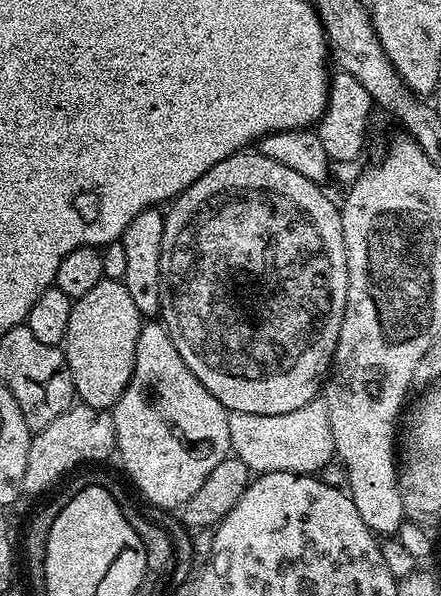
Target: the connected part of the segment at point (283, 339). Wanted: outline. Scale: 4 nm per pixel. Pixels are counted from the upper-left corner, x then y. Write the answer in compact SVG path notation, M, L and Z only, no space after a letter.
M242 149L236 155L219 161L199 181L195 181L187 190L172 200L165 215L163 229L163 249L161 250L161 313L160 322L171 333L179 357L187 361L187 369L199 377L204 387L225 406L228 412L291 413L291 409L300 409L307 401L318 398L333 366L333 354L339 341L339 329L343 325L343 313L347 301L347 253L343 245L343 225L338 204L332 203L316 183L307 181L295 169L279 165L271 157L263 157L256 150Z

